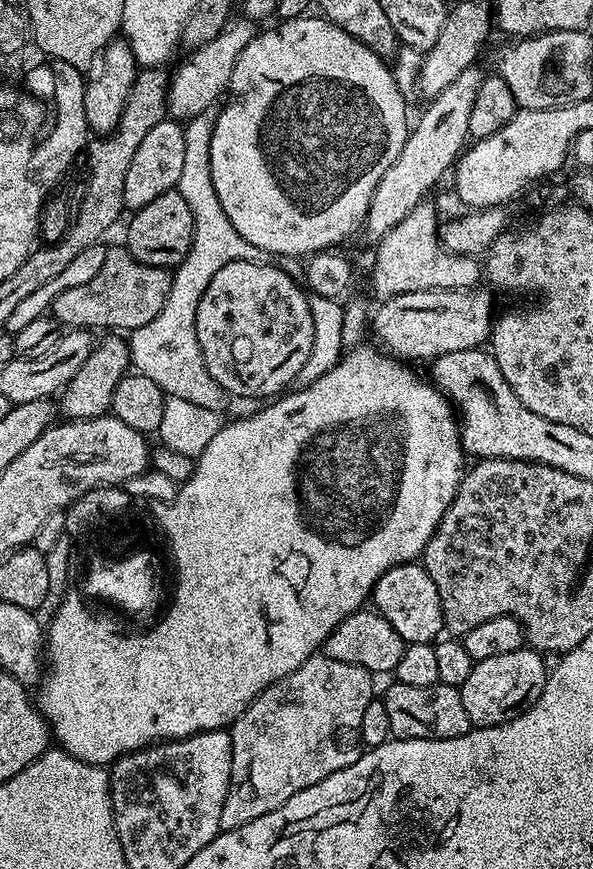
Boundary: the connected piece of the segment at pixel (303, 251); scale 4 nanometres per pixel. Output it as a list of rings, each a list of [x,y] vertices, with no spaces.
[[[305,14],[297,20],[285,20],[277,25],[277,28],[268,28],[265,32],[257,31],[246,50],[238,54],[238,62],[232,71],[228,93],[223,101],[224,109],[219,109],[214,138],[210,138],[210,176],[214,178],[214,190],[218,193],[218,200],[222,202],[222,210],[226,210],[226,218],[234,222],[234,230],[238,230],[238,234],[242,234],[242,238],[246,238],[250,246],[258,246],[277,257],[304,258],[314,252],[335,249],[343,240],[350,239],[356,231],[359,233],[363,229],[372,195],[382,174],[386,174],[386,170],[394,166],[398,154],[402,154],[402,146],[410,131],[409,105],[398,90],[393,69],[384,65],[387,64],[385,57],[361,46],[354,37],[346,34],[346,30],[316,14]]]

